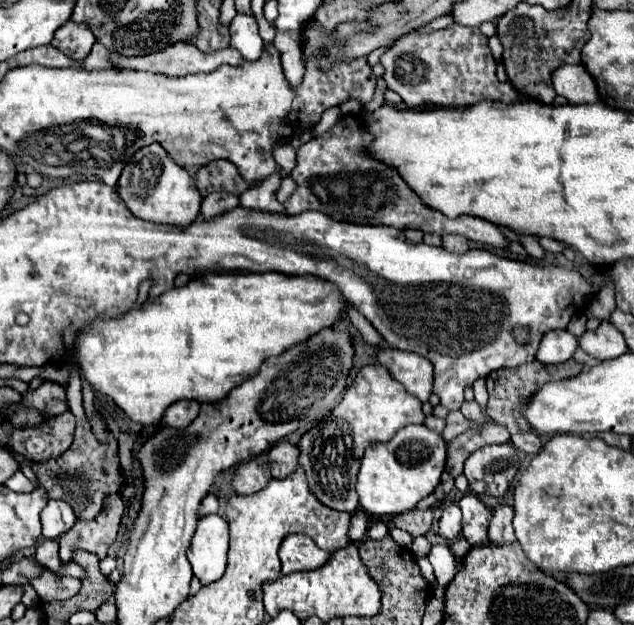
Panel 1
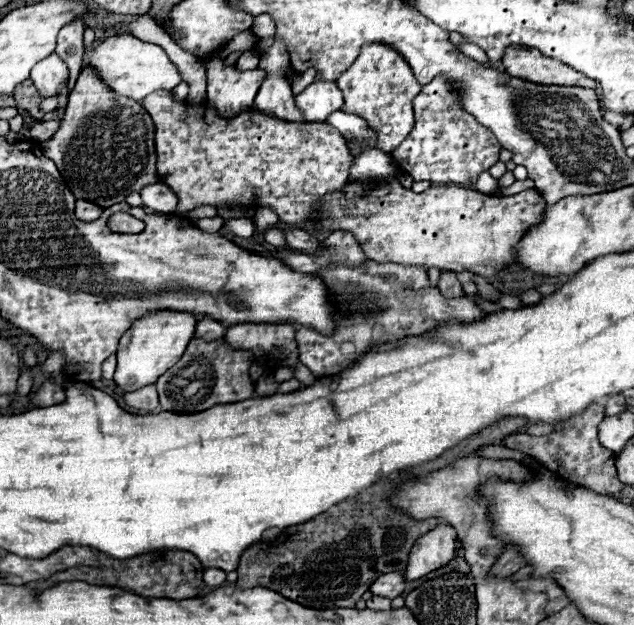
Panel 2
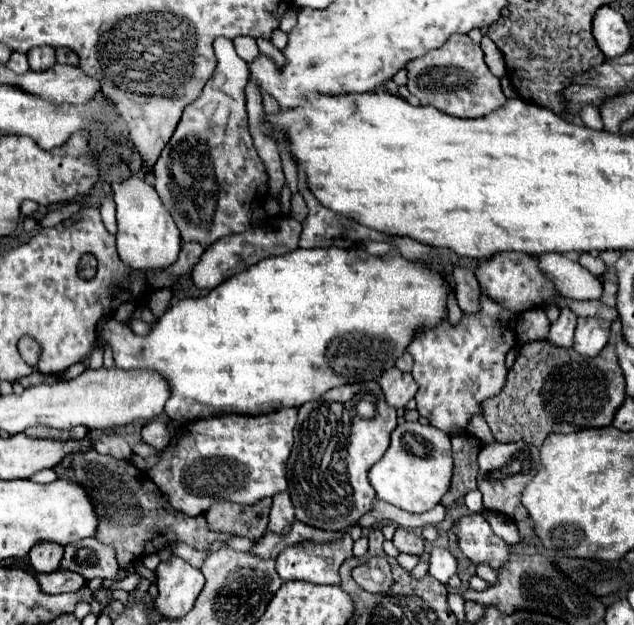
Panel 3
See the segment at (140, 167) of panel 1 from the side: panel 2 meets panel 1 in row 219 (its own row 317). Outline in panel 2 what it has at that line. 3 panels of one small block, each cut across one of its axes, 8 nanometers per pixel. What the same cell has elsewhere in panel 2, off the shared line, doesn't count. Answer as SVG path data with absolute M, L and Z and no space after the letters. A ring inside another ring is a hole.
M156 310L144 314L136 320L120 338L118 346L118 366L114 374L114 382L124 390L132 392L142 386L154 384L178 358L184 354L188 342L196 330L196 316L190 312L176 312L176 310Z

